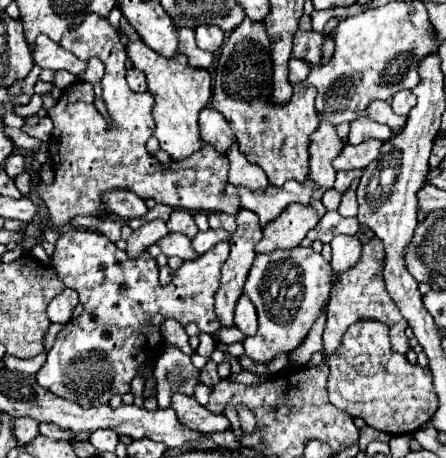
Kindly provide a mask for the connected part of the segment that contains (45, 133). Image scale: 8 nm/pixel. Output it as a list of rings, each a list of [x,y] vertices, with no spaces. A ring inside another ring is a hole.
[[[44,117],[44,119],[40,119],[40,123],[38,123],[38,125],[34,125],[34,127],[24,125],[24,127],[22,127],[22,131],[24,131],[26,135],[30,135],[30,137],[34,137],[34,139],[42,141],[42,143],[46,143],[46,141],[50,139],[52,121],[50,121],[50,117]]]

